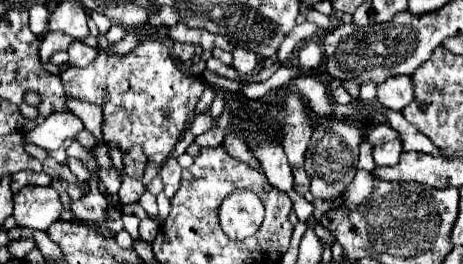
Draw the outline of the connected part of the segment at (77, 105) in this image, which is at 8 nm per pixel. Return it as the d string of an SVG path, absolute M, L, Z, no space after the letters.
M70 96L66 98L66 104L68 109L82 120L84 127L94 135L97 144L105 144L102 134L103 111L101 107Z

